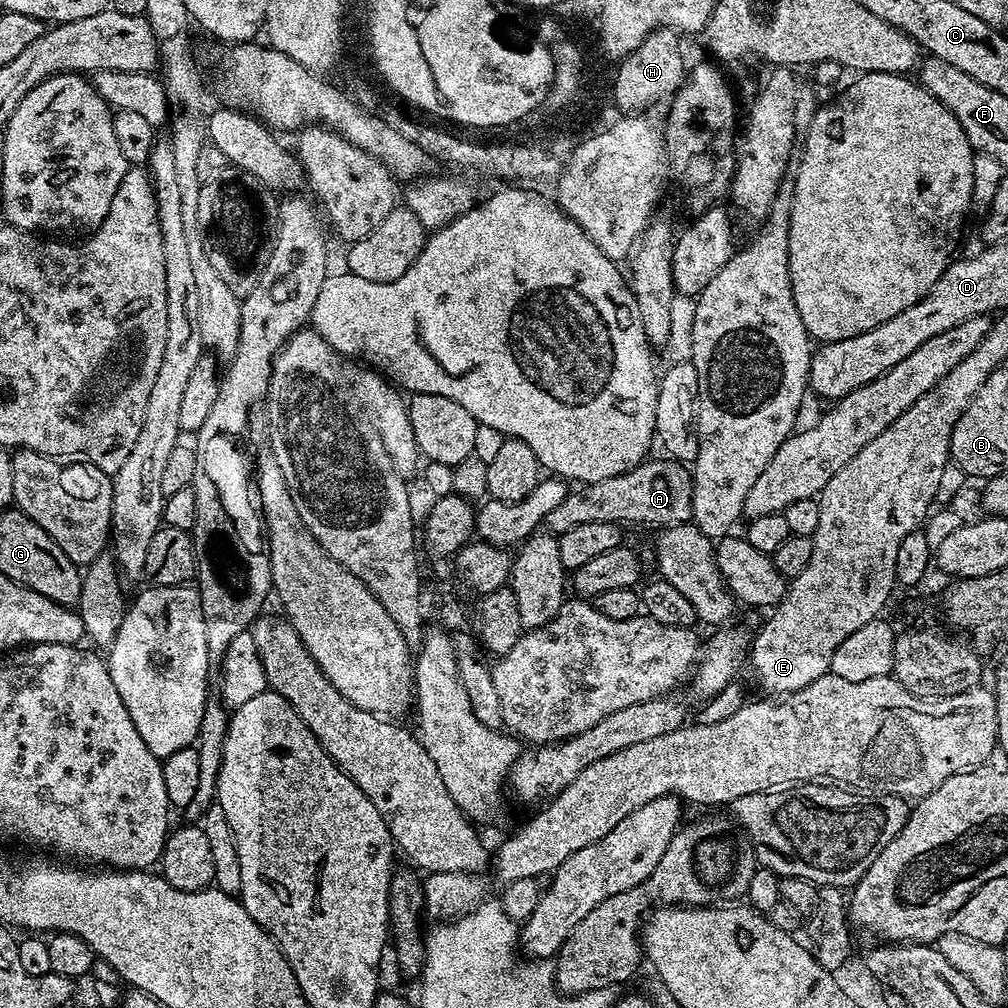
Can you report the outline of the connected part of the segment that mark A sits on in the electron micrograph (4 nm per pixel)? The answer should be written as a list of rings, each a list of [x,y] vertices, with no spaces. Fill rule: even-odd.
[[[645,459],[637,468],[614,478],[581,487],[580,493],[569,491],[568,496],[555,510],[546,514],[547,531],[559,534],[582,522],[610,522],[611,524],[657,524],[657,529],[673,528],[675,524],[691,521],[692,474],[679,460]]]

